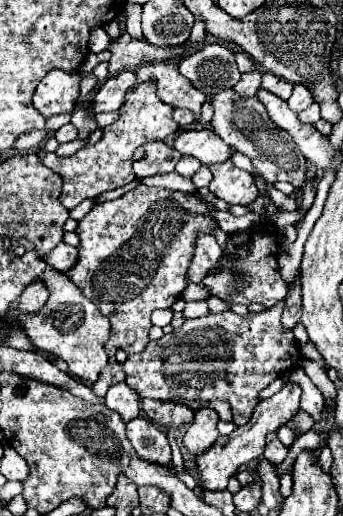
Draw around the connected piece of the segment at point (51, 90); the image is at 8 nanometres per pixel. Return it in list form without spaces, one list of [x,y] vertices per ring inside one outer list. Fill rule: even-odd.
[[[61,69],[47,73],[33,95],[33,107],[45,117],[71,113],[79,99],[79,77],[71,77]]]

